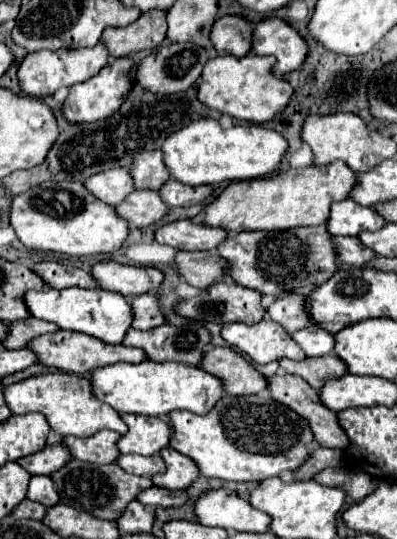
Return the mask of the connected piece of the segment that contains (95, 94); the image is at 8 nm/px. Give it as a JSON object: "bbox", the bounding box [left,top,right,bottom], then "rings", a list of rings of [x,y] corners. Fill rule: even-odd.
{"bbox":[61,57,135,125],"rings":[[[121,57],[121,59],[115,59],[115,63],[101,69],[93,79],[73,85],[69,89],[69,95],[63,103],[63,107],[61,107],[63,117],[73,125],[95,123],[95,121],[111,117],[121,107],[121,103],[125,101],[125,95],[133,87],[133,71],[135,71],[135,63],[127,57]]]}

